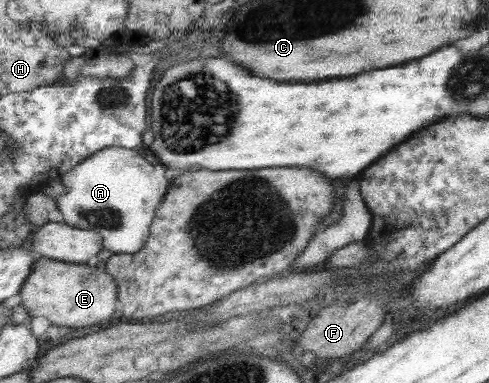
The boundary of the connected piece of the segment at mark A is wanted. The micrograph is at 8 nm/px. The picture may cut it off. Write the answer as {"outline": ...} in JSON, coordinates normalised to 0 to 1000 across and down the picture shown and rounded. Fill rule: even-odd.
{"outline":[[[213,386],[125,460],[135,501],[115,517],[112,535],[131,585],[196,603],[227,663],[270,663],[294,642],[307,582],[337,514],[337,441],[299,386]]]}

